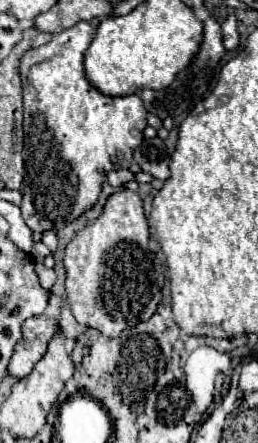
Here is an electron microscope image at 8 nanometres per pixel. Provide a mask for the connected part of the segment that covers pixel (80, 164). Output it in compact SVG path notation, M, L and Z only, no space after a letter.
M86 21L76 23L52 37L50 43L30 49L20 59L20 75L24 87L24 185L22 185L22 217L32 231L58 231L66 223L80 217L90 209L106 181L106 173L114 169L128 169L136 147L142 143L146 121L146 109L140 95L130 93L122 97L110 97L100 93L84 73L84 51L94 39L94 27Z

